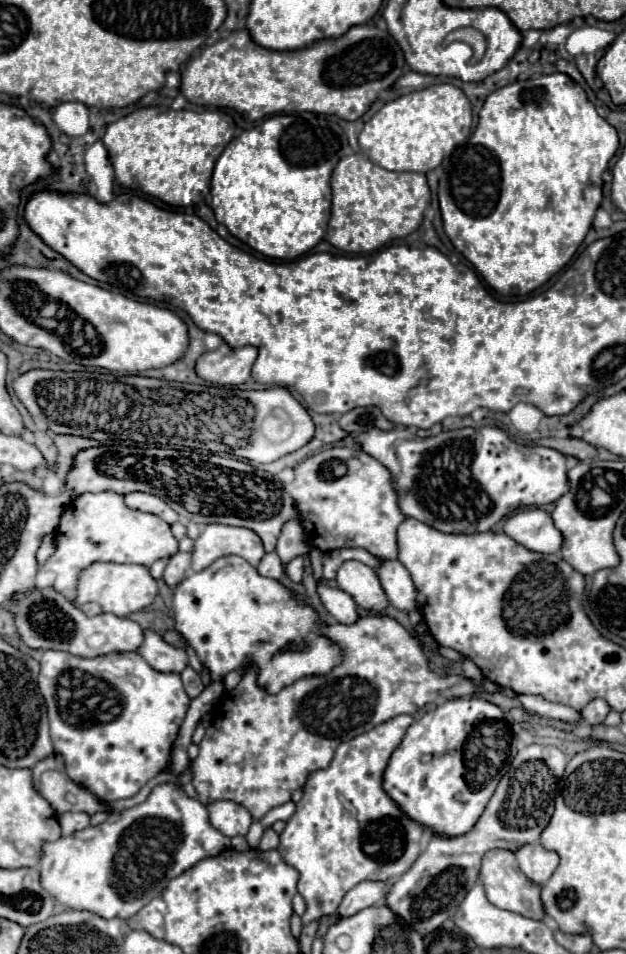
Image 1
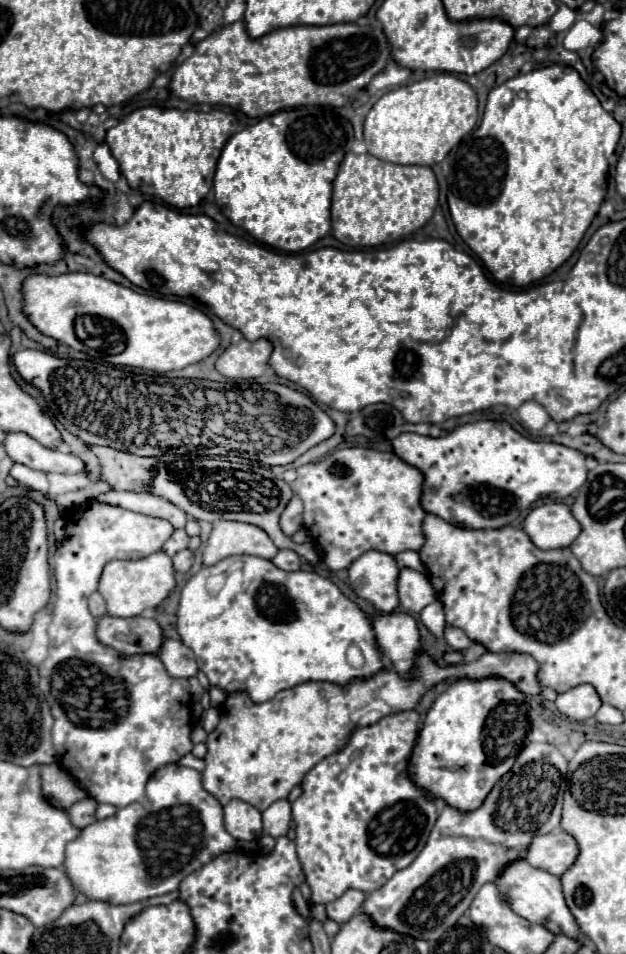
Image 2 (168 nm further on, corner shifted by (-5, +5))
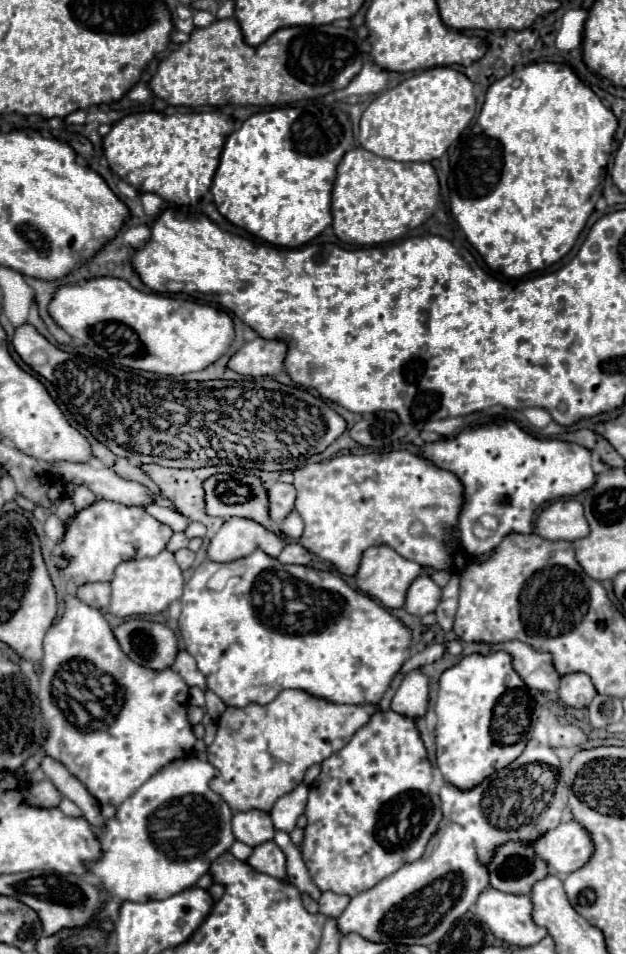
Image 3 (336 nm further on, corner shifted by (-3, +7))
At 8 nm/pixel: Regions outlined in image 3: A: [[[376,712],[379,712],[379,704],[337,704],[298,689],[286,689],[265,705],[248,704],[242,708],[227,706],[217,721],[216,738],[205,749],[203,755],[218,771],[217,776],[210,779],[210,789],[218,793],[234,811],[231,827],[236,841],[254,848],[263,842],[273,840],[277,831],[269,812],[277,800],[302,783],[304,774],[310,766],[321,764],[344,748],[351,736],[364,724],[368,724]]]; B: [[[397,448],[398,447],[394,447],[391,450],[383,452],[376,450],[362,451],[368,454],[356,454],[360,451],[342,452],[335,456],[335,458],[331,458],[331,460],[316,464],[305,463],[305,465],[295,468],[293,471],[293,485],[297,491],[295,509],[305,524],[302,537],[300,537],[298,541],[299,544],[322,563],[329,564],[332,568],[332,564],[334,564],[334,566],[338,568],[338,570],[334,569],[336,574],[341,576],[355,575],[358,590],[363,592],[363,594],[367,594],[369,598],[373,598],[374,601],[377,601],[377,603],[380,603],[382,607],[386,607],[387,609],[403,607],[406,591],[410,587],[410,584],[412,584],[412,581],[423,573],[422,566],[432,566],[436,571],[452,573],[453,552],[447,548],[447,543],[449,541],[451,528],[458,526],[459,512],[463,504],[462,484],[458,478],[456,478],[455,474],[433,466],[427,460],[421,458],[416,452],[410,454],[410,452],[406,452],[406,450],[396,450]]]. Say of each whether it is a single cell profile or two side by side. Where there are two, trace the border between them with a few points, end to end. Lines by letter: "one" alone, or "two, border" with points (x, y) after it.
A: two, border (234, 812), (236, 810), (256, 808), (268, 813)
B: two, border (420, 567), (389, 545), (376, 544), (370, 545), (361, 554), (355, 574)

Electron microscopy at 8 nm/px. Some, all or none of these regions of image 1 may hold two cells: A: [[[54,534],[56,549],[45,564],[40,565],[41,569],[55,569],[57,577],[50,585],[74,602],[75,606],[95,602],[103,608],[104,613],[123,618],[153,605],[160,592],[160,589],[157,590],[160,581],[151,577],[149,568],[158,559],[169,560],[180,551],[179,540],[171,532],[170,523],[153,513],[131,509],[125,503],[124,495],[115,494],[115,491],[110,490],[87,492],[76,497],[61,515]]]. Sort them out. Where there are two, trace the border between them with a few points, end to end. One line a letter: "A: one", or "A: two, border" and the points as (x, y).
A: two, border (148, 568), (142, 564), (133, 563), (92, 562), (77, 575), (74, 601)

